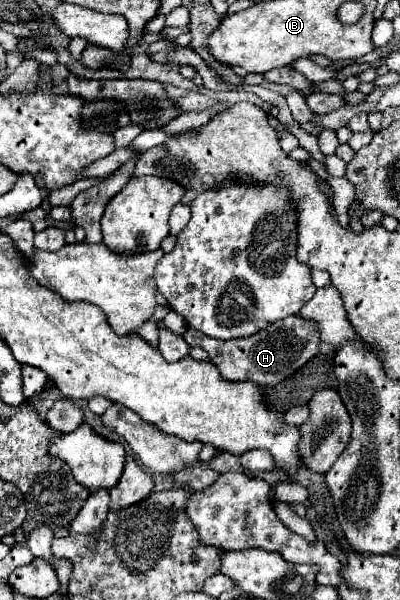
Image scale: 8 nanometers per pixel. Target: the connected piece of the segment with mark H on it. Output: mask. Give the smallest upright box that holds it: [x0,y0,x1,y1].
[183,315,321,385]

